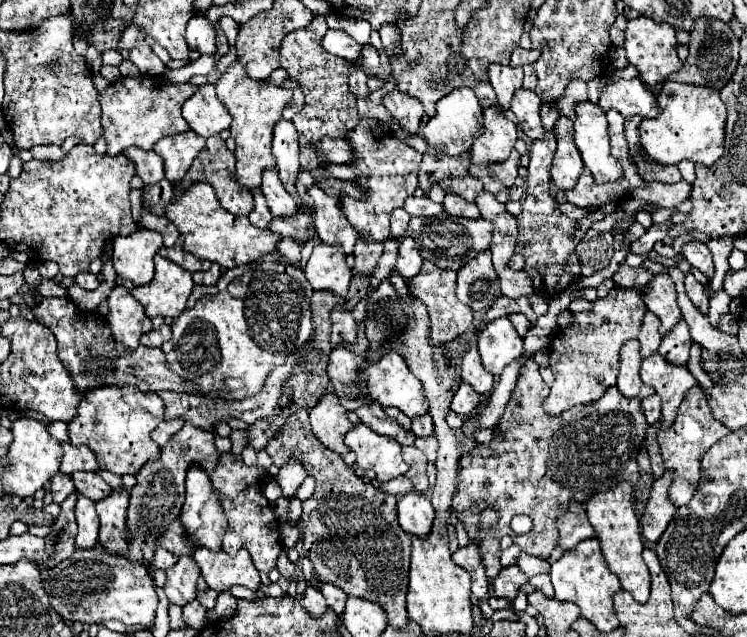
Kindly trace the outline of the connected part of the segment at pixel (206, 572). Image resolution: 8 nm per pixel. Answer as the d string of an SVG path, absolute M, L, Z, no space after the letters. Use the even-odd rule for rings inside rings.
M198 547L194 553L194 561L198 563L204 581L214 591L226 591L232 585L244 585L252 591L260 587L260 575L254 567L248 551L240 549L234 557L228 553L212 551L206 547Z

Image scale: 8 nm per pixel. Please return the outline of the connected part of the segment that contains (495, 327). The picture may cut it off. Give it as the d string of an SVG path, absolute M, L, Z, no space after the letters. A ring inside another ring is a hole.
M502 317L488 323L480 333L478 351L484 369L498 379L502 369L522 353L522 339L518 337L514 325L506 317Z

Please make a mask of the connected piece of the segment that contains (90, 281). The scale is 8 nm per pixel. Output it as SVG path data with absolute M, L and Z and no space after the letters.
M90 271L76 275L76 277L74 277L74 281L76 281L76 285L80 285L80 287L82 287L82 289L86 289L86 291L94 291L94 289L100 285L100 281L96 279L96 275L92 275Z

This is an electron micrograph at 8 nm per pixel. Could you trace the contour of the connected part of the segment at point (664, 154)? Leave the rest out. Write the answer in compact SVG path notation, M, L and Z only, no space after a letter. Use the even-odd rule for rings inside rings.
M666 81L658 93L658 107L660 113L654 119L644 119L640 125L640 143L654 161L662 165L678 165L688 159L712 167L722 157L726 105L714 87Z

